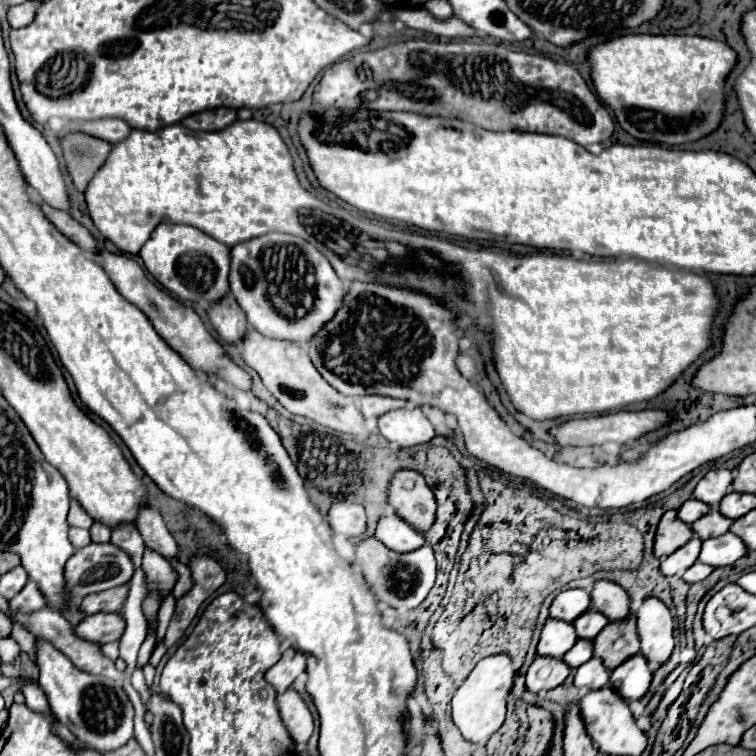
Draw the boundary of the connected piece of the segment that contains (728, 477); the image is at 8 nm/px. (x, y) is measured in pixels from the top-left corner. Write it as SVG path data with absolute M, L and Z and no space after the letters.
M710 470L696 486L694 490L694 498L696 500L702 500L710 506L718 506L720 500L728 494L730 490L730 484L732 484L734 476L732 476L732 470Z

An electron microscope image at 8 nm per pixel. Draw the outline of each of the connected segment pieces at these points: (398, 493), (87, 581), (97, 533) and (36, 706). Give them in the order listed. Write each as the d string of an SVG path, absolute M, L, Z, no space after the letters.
M410 470L396 472L390 492L388 504L392 510L406 520L414 530L428 532L436 520L436 500L422 476Z
M88 544L86 548L76 550L70 556L70 560L66 562L66 566L64 566L66 588L64 590L70 596L70 600L78 602L88 594L104 592L104 590L126 584L132 578L132 574L134 574L134 568L130 564L130 558L120 548L114 548L112 544Z
M92 524L90 536L92 536L92 542L110 542L110 528L102 524Z
M26 684L24 690L22 690L24 698L26 698L26 706L38 714L44 714L48 716L50 714L50 708L48 708L48 700L44 696L44 692L36 686L36 684Z

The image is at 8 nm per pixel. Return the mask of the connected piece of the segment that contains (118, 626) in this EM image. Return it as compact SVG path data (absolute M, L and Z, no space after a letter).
M90 614L86 616L76 628L74 634L82 640L94 642L94 644L106 644L112 640L120 640L124 634L126 622L118 614Z

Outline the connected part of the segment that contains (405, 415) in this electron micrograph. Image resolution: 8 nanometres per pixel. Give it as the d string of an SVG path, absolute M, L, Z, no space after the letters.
M400 408L386 412L380 416L380 432L386 440L400 442L402 446L430 442L436 436L434 426L420 408Z

